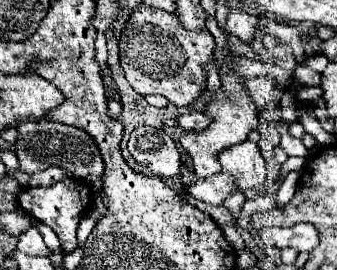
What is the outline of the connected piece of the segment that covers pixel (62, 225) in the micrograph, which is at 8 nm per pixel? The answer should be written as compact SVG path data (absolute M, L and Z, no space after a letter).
M64 179L64 181L50 185L50 187L26 187L18 195L20 207L30 217L48 225L58 235L58 239L62 241L64 253L70 253L76 247L78 223L80 223L82 215L86 213L86 209L90 207L90 199L92 199L92 189L86 185L84 179Z

